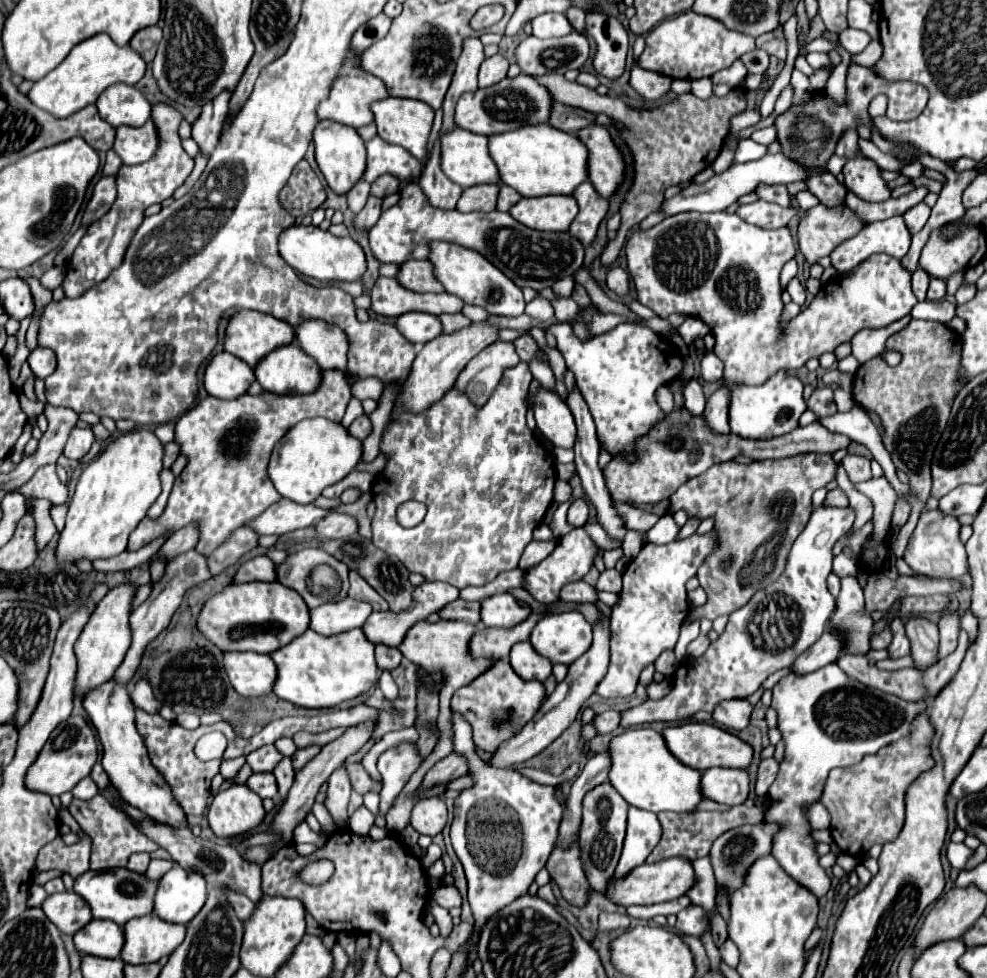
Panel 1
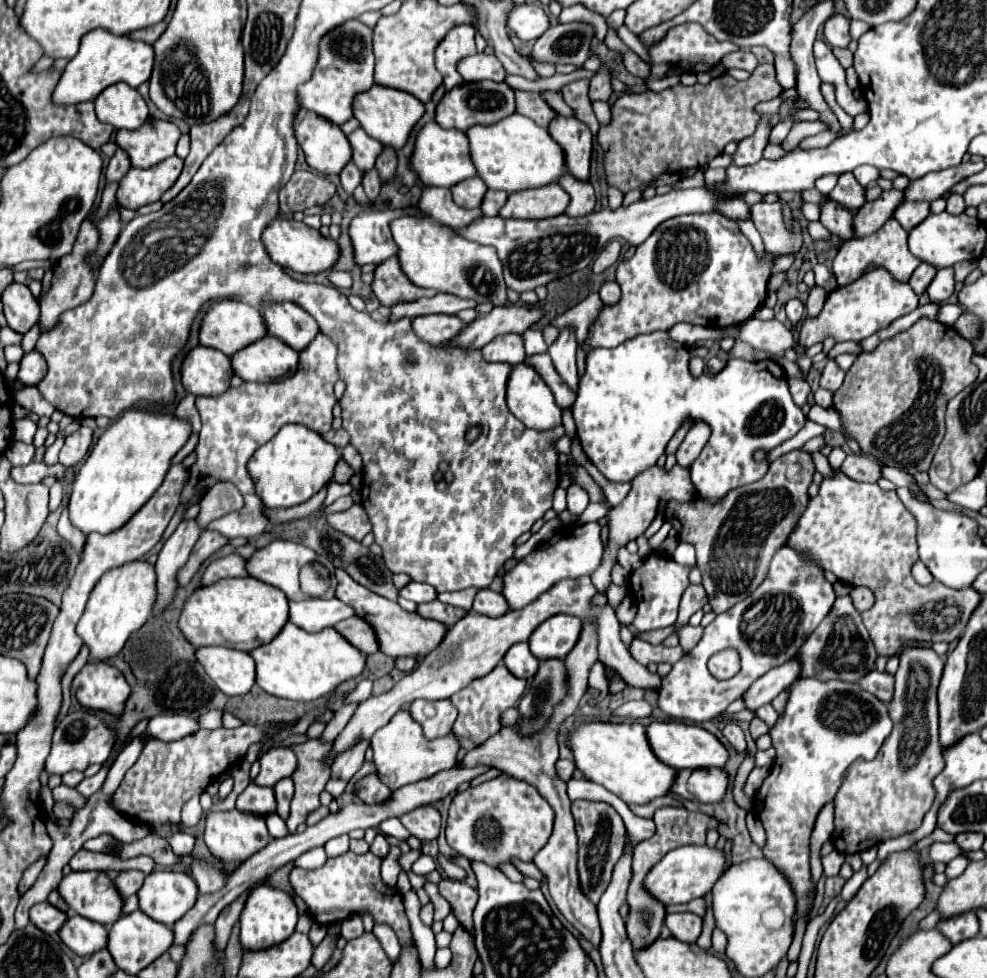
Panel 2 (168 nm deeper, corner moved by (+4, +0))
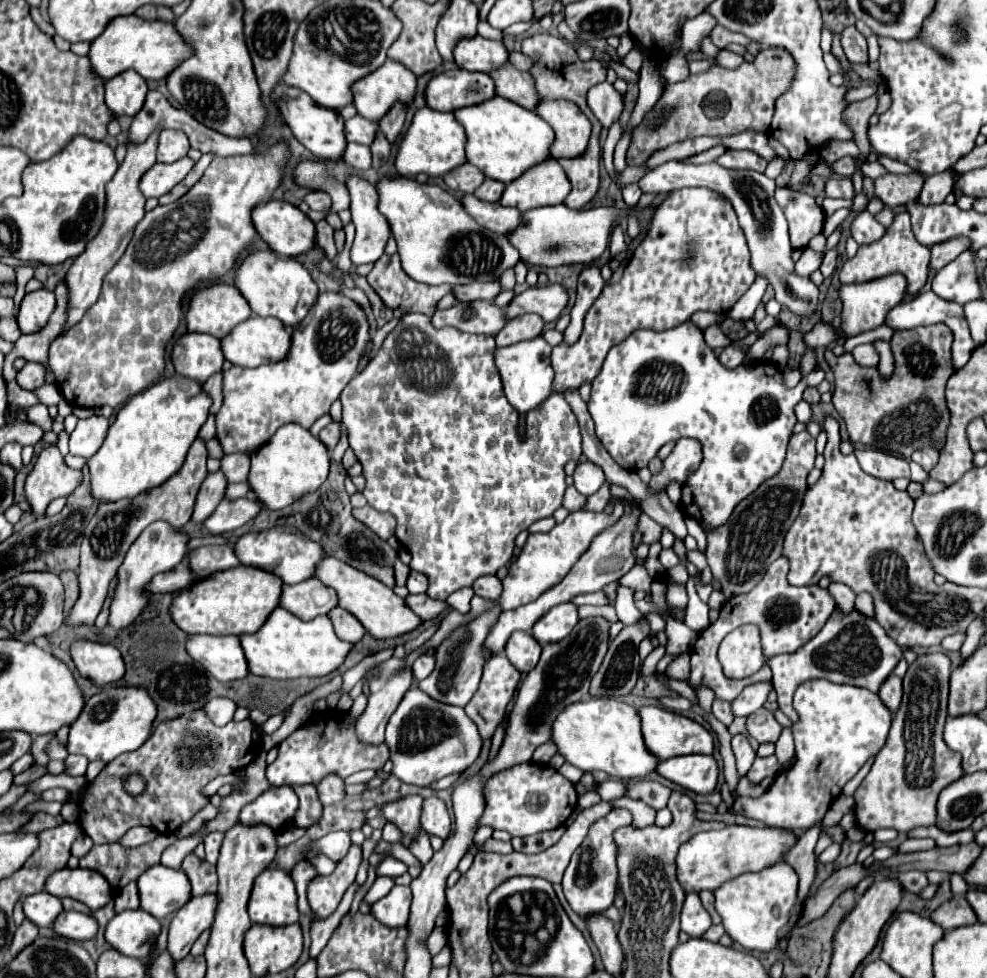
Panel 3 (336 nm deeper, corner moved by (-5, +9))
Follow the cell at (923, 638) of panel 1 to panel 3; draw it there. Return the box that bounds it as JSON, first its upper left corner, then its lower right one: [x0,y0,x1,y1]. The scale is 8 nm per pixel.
[854,653,964,833]

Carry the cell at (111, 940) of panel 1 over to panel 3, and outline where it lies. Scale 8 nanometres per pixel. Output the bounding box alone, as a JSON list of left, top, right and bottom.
[52,911,98,941]

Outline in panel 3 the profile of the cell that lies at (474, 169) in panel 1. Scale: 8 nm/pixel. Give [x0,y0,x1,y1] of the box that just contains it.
[396,107,466,177]

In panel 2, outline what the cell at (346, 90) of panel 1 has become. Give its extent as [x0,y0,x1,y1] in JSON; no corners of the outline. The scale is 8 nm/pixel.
[299,20,373,124]

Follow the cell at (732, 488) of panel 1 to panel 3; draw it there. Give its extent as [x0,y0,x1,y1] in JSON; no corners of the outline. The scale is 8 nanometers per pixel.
[706,431,816,599]

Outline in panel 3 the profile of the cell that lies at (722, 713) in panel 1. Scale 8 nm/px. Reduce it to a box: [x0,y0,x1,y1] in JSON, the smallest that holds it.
[732,735,756,779]

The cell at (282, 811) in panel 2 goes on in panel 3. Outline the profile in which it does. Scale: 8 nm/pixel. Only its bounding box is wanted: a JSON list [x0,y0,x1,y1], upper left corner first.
[294,785,322,829]

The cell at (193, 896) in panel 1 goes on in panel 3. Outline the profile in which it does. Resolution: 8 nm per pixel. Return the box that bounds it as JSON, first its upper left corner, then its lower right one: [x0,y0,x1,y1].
[138,863,192,921]

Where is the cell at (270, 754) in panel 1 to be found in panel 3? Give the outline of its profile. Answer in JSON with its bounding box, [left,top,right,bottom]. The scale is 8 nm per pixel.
[266,709,390,785]

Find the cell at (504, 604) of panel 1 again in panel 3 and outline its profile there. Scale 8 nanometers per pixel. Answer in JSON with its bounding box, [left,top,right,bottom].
[472,575,502,599]

